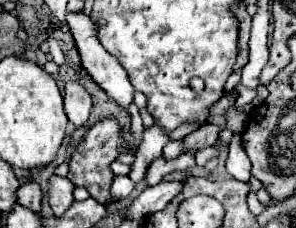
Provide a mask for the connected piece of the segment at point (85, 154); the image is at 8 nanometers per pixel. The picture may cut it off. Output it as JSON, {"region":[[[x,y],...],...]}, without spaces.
{"region":[[[104,118],[100,122],[96,122],[80,140],[80,144],[76,146],[76,152],[70,156],[70,172],[68,172],[68,180],[74,186],[84,186],[90,196],[94,200],[98,200],[100,204],[110,204],[114,202],[112,194],[110,194],[110,186],[114,180],[114,172],[110,170],[110,164],[124,152],[128,152],[128,142],[122,136],[122,128],[114,118]]]}

